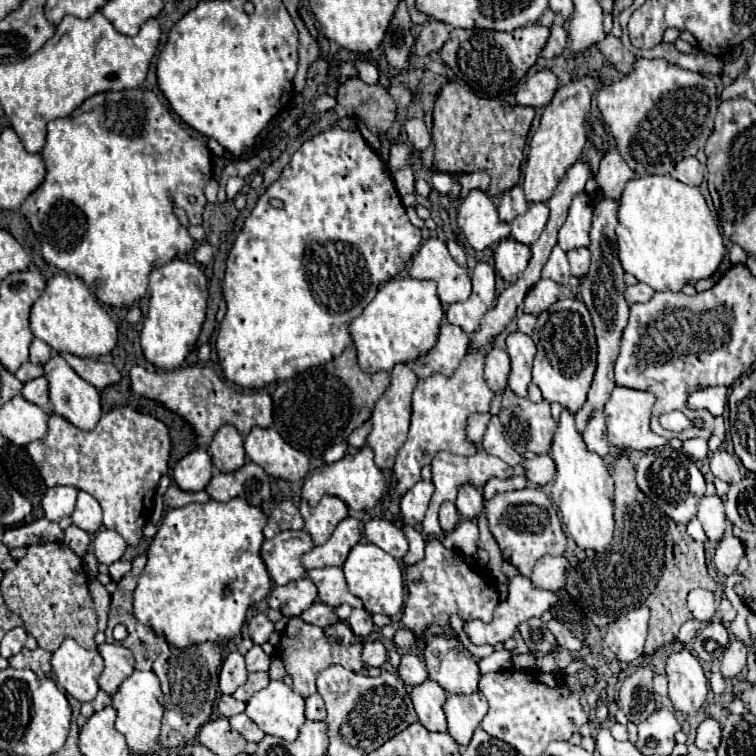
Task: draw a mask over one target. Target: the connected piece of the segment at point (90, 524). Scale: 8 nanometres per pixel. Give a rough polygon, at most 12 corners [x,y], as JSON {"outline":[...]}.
{"outline":[[79,492],[73,524],[95,534],[101,528],[101,506]]}

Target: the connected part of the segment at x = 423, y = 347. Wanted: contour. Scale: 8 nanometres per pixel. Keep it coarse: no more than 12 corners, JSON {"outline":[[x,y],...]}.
{"outline":[[393,278],[353,320],[363,372],[427,354],[443,306],[433,280]]}

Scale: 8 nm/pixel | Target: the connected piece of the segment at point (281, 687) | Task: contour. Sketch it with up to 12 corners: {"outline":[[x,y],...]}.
{"outline":[[273,680],[245,714],[265,734],[293,742],[305,700]]}

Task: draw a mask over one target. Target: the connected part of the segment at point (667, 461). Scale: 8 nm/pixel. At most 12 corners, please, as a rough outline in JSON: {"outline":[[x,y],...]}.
{"outline":[[669,446],[637,464],[639,488],[687,524],[705,494],[695,462]]}

